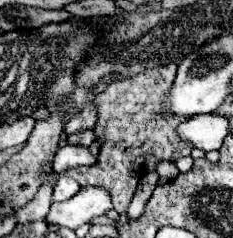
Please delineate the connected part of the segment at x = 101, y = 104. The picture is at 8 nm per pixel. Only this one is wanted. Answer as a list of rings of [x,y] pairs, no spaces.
[[[176,64],[148,68],[146,72],[140,72],[138,76],[124,78],[112,82],[102,94],[96,96],[98,104],[98,122],[94,126],[98,140],[103,140],[100,150],[102,156],[96,166],[92,168],[70,168],[66,170],[68,176],[72,176],[80,186],[102,186],[110,190],[110,196],[114,200],[116,212],[126,212],[138,178],[144,174],[144,158],[150,154],[156,160],[176,160],[180,156],[190,156],[192,144],[188,140],[182,140],[178,136],[178,126],[188,120],[182,116],[166,116],[164,110],[160,110],[160,104],[164,102],[164,96],[170,92],[170,84],[174,84],[176,78]]]

